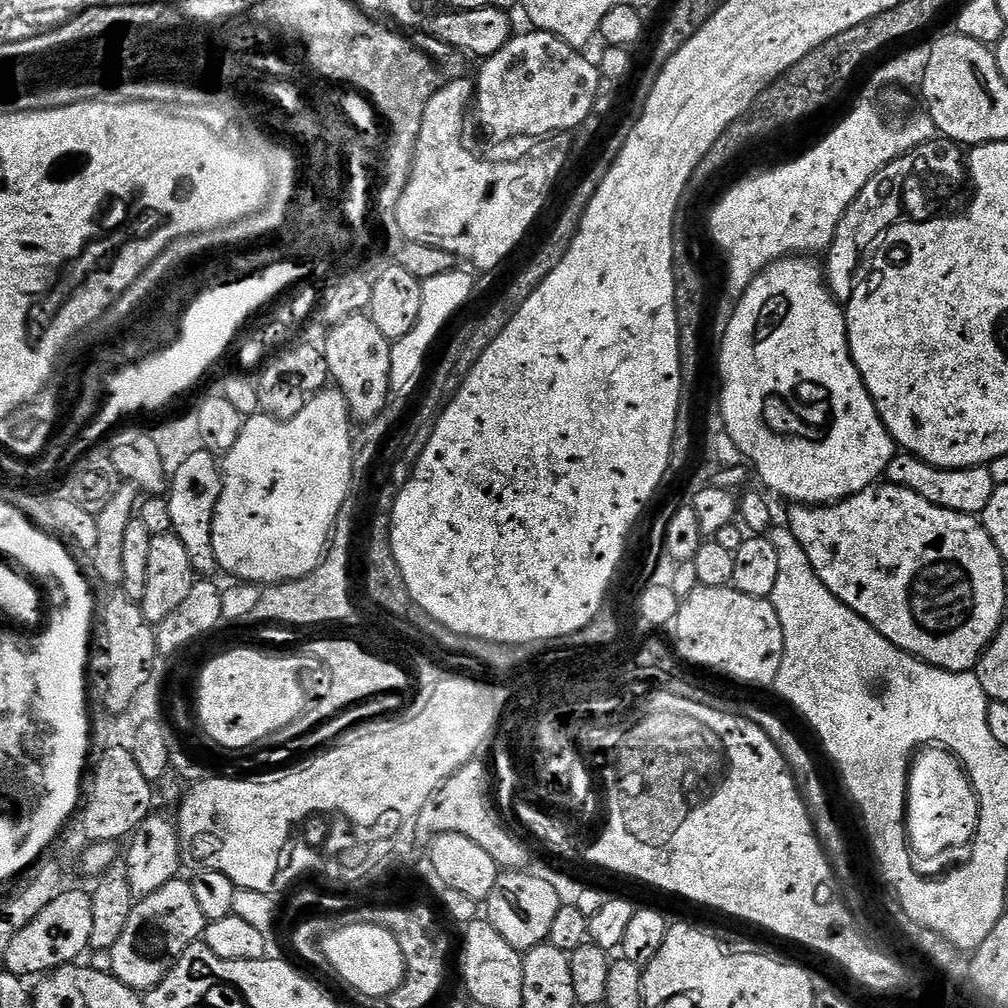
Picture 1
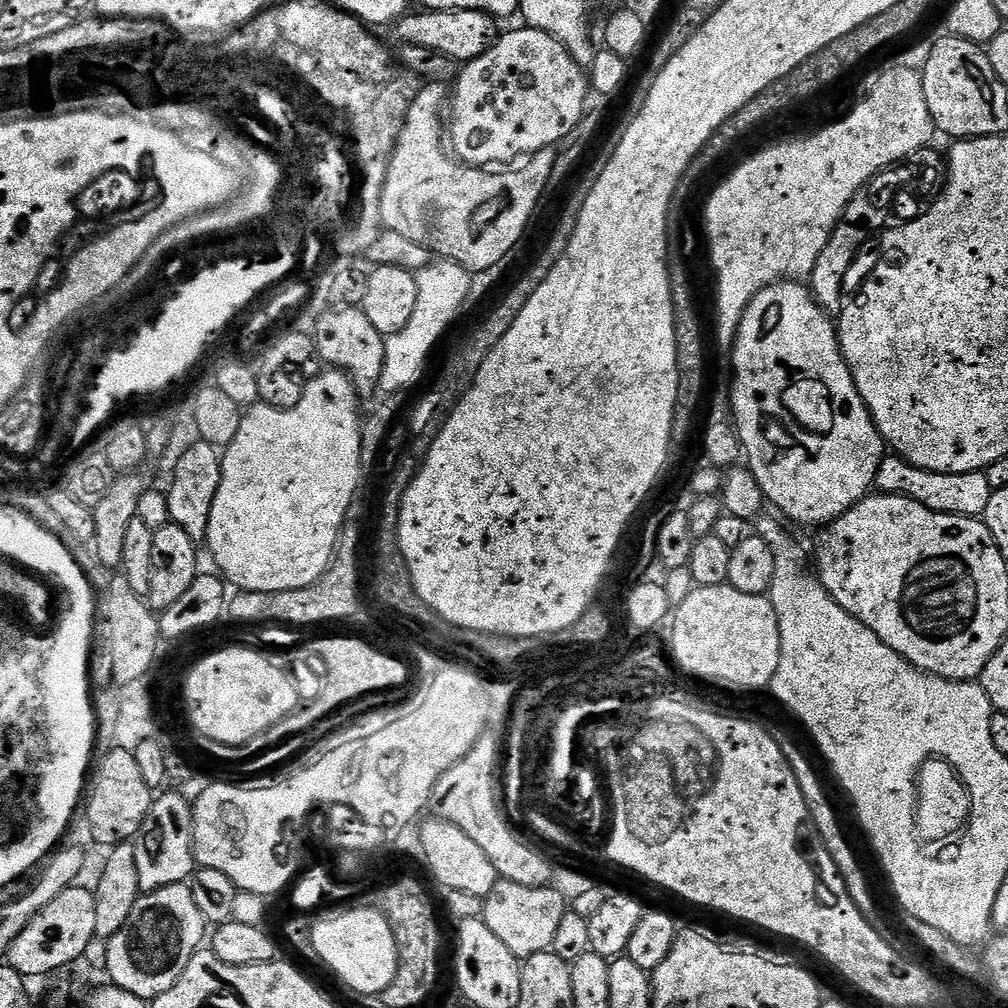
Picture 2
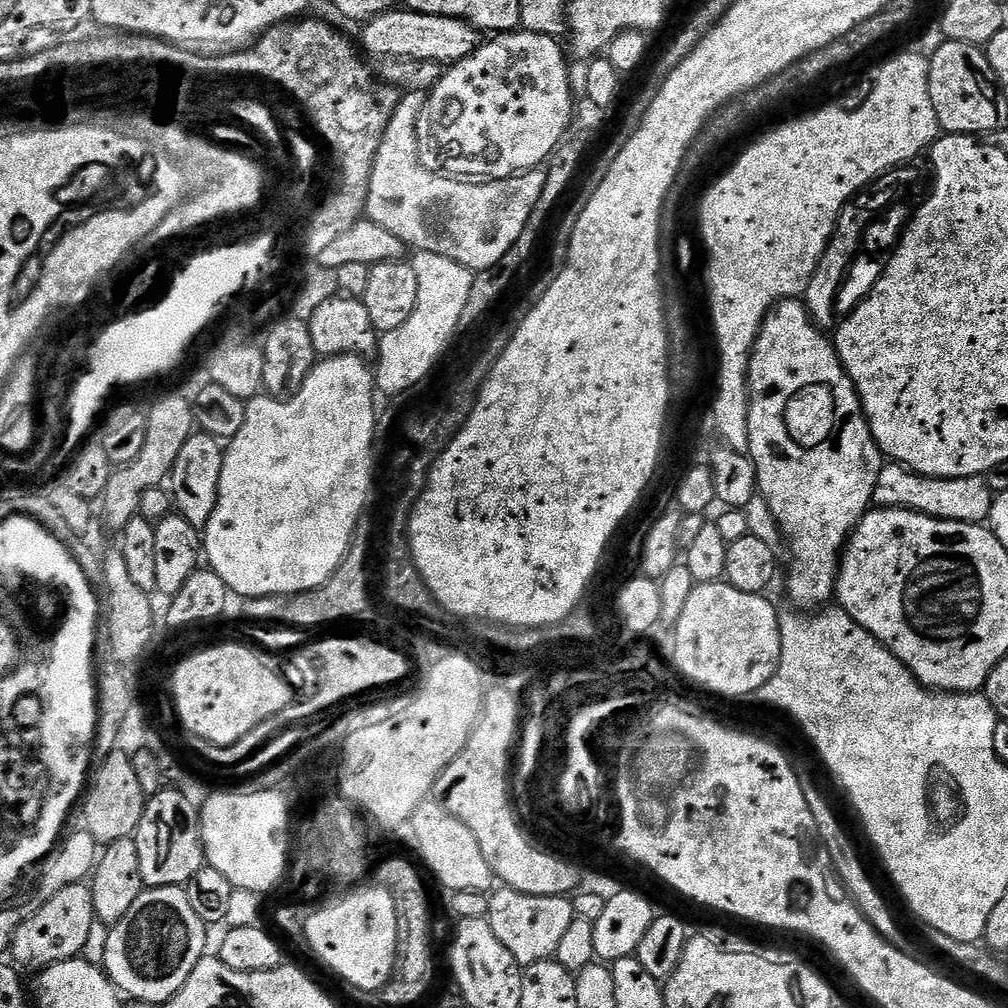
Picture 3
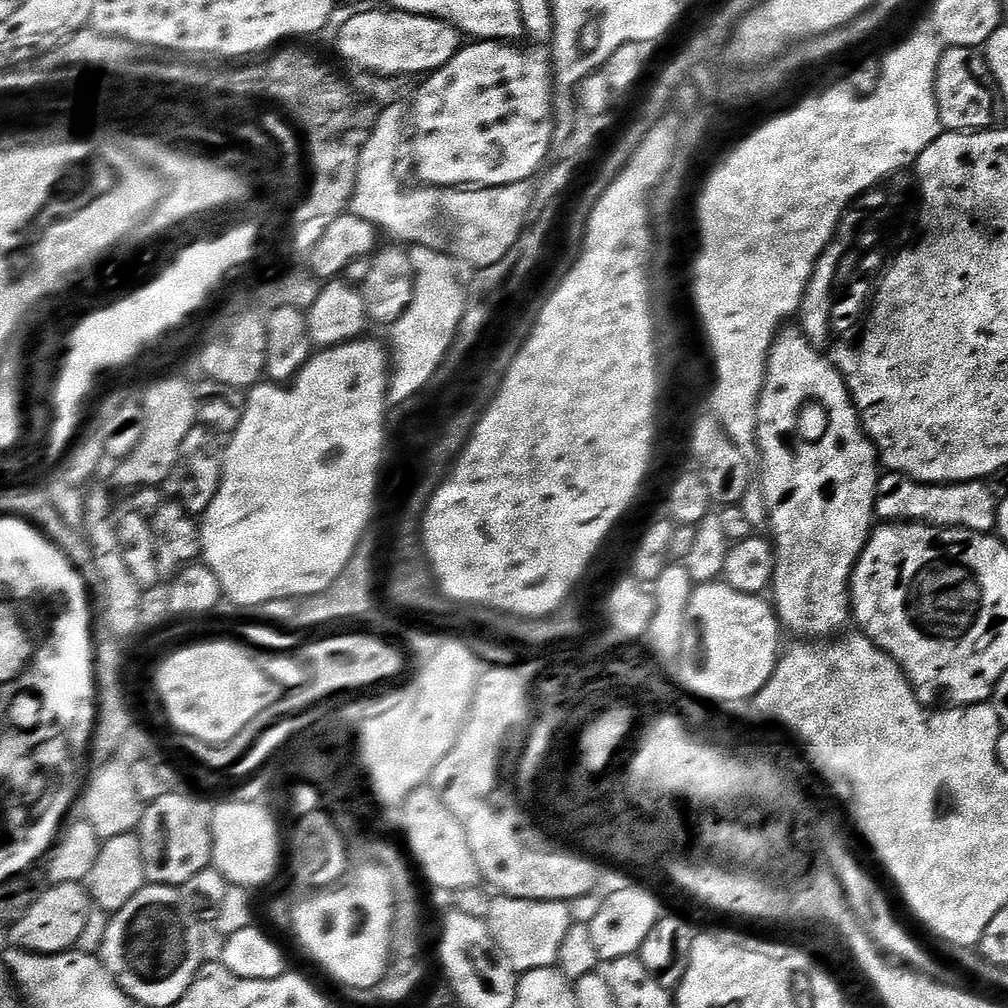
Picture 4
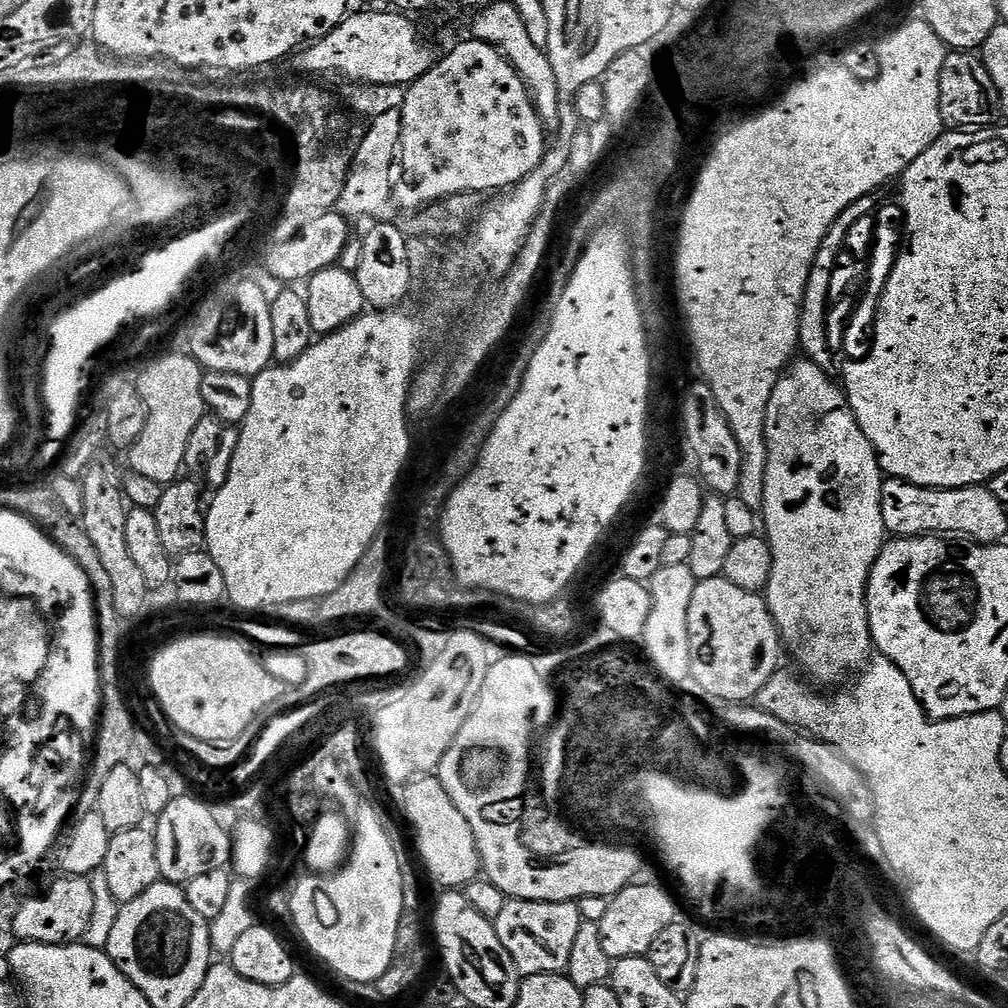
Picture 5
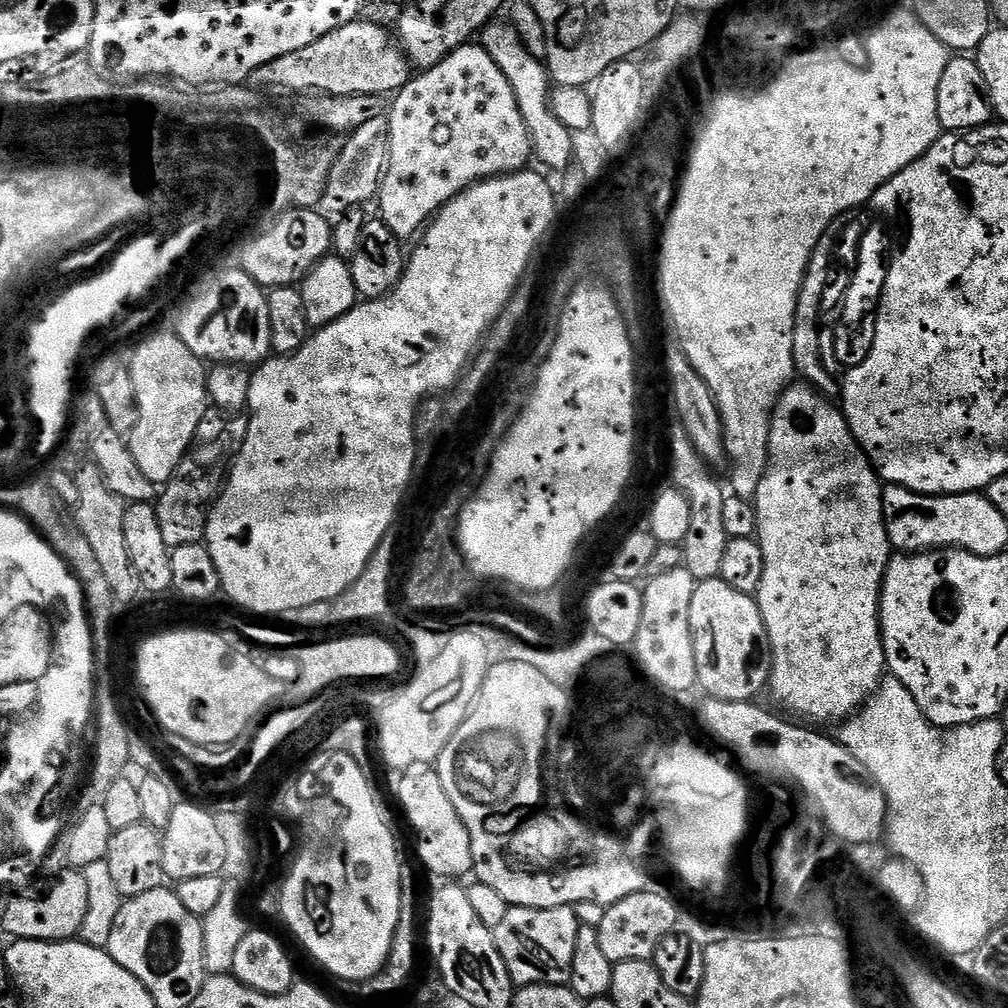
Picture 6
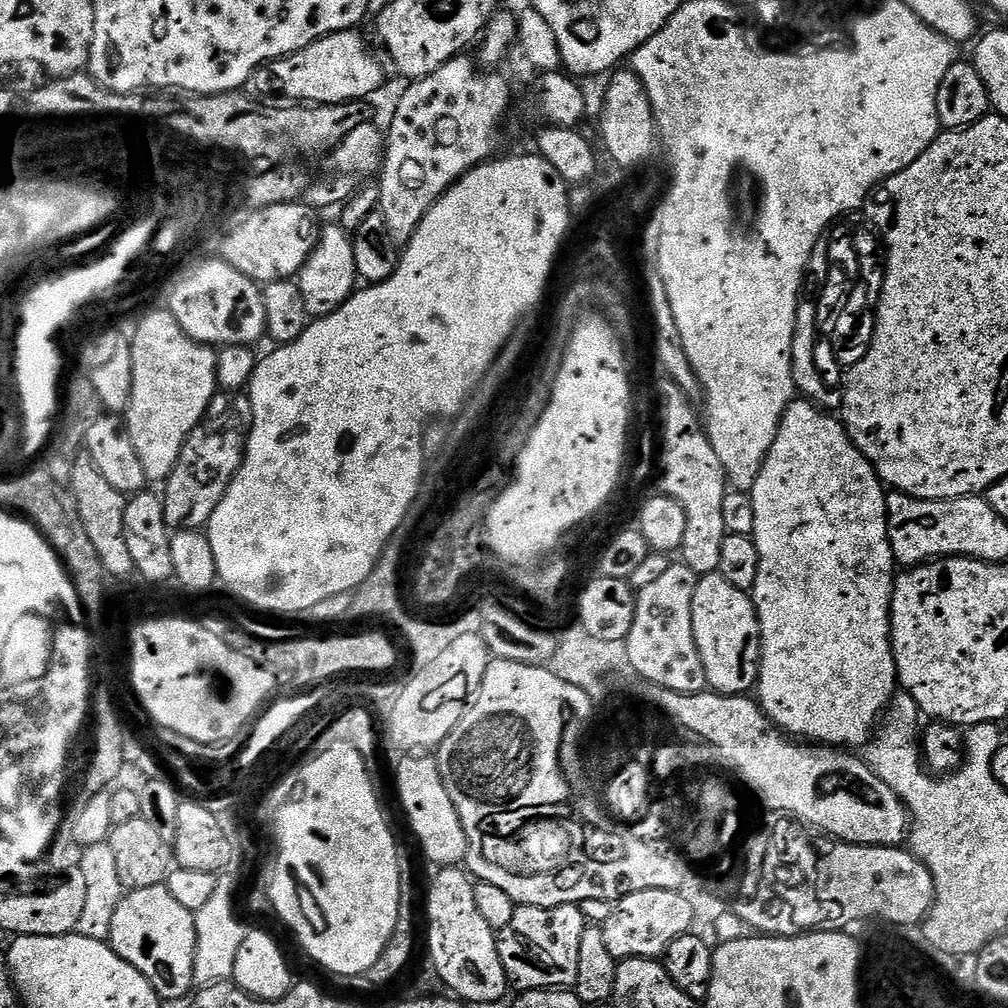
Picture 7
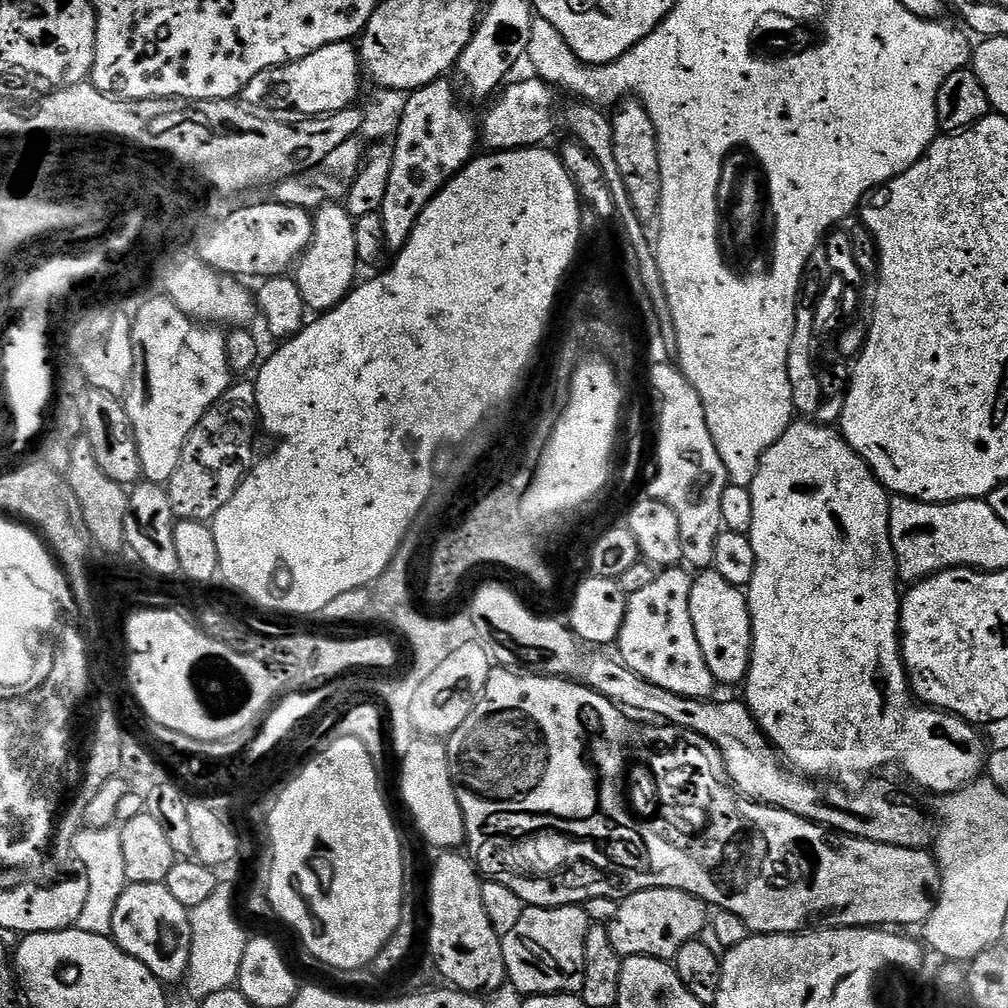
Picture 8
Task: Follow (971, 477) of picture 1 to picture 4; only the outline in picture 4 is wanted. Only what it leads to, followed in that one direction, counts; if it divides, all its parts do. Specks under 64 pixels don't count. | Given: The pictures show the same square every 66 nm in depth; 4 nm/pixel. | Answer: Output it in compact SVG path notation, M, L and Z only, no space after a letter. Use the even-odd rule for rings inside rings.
M885 471L876 483L876 516L884 522L934 524L938 528L965 528L991 533L996 527L998 501L987 483L920 484L909 476Z

